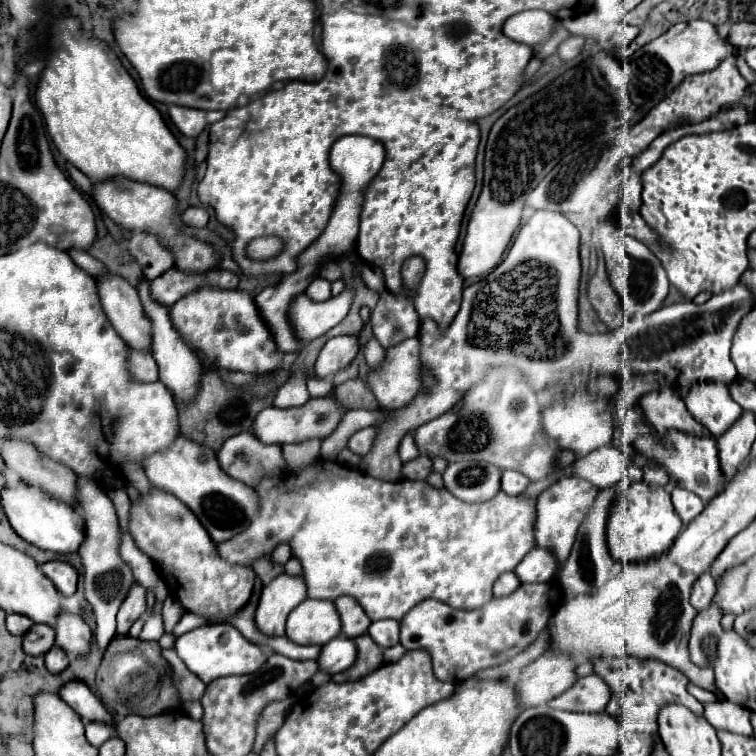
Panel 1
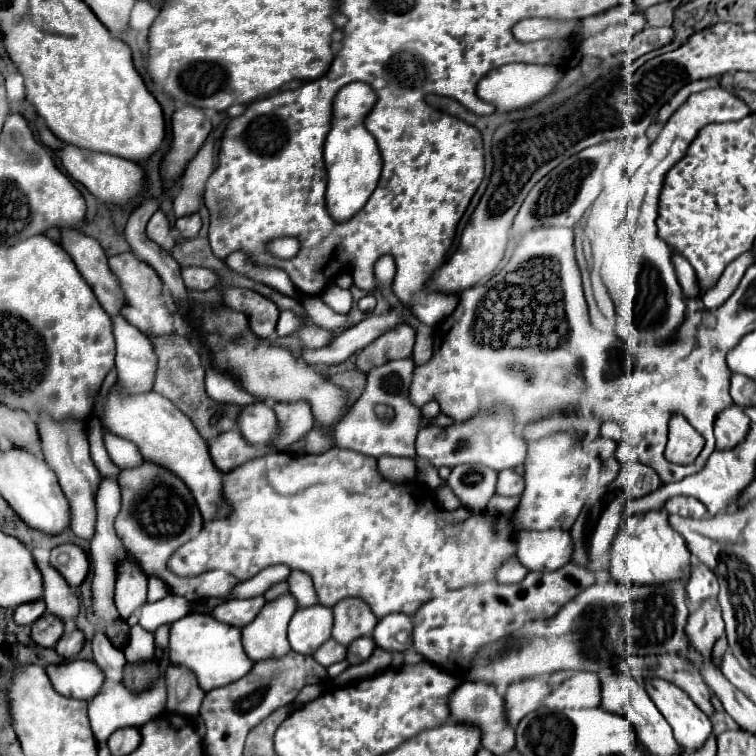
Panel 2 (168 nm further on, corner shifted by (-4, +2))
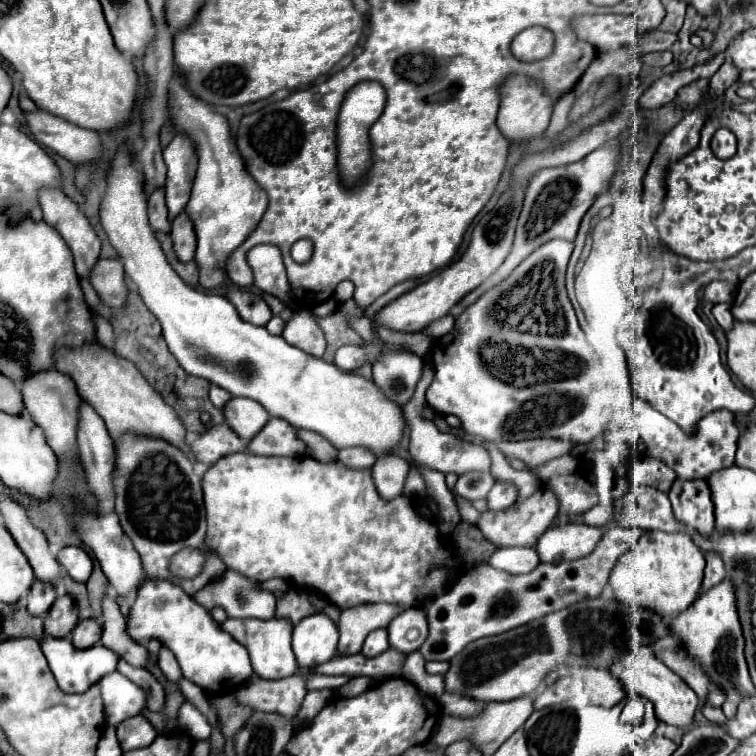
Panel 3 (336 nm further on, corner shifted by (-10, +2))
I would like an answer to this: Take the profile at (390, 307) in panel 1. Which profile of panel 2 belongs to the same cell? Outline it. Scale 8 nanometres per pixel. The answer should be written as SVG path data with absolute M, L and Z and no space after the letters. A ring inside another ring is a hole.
M398 324L392 330L384 332L380 338L376 338L370 346L366 346L358 354L356 368L360 372L368 372L384 362L410 358L412 348L414 348L414 328L410 328L408 324Z

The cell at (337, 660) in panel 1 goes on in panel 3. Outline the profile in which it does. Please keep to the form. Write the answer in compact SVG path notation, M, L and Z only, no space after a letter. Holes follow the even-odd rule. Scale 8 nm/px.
M378 628L374 632L370 632L364 640L364 646L362 646L362 654L368 656L368 658L374 658L378 654L382 654L384 650L388 650L390 644L388 644L388 632L384 628Z

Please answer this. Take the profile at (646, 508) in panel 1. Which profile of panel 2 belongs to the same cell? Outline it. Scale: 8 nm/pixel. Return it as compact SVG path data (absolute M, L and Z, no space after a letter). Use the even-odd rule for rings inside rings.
M650 510L644 514L632 514L626 518L624 528L618 532L616 540L610 546L610 576L622 584L658 584L684 576L684 568L690 564L690 550L684 538L670 526L666 510Z

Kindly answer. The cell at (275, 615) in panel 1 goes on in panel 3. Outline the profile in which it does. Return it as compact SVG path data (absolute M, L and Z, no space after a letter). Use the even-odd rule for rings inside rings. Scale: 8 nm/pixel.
M228 618L224 624L220 624L222 630L226 630L228 634L232 634L236 638L236 642L240 642L252 660L252 668L254 672L264 678L264 680L280 680L280 678L288 678L294 676L298 672L298 664L294 660L294 652L290 648L290 636L292 636L292 624L288 620L232 620Z

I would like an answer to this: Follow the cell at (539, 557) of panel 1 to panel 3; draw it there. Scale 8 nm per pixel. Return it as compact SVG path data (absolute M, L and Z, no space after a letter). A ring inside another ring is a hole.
M586 524L556 526L548 528L540 536L536 550L542 562L562 562L572 558L582 558L594 550L602 534L604 528L598 526L586 526Z

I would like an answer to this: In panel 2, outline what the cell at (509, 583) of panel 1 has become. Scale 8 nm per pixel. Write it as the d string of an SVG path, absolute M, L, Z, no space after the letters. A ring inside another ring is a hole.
M512 558L510 562L504 562L502 566L500 566L500 570L498 570L498 574L496 574L496 580L500 582L500 584L518 584L518 582L522 582L522 578L528 574L528 570L516 560L516 558Z

